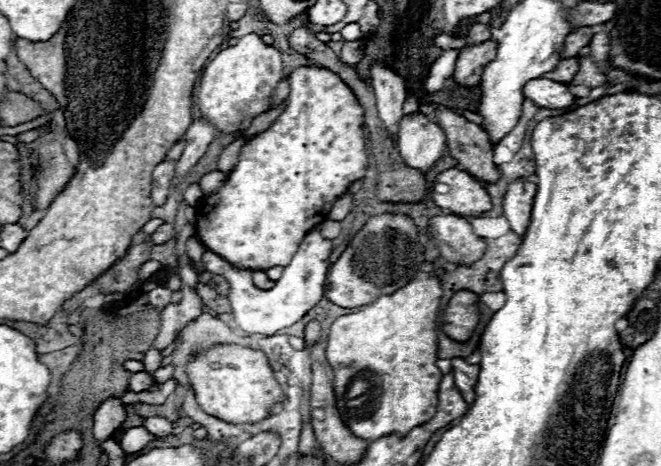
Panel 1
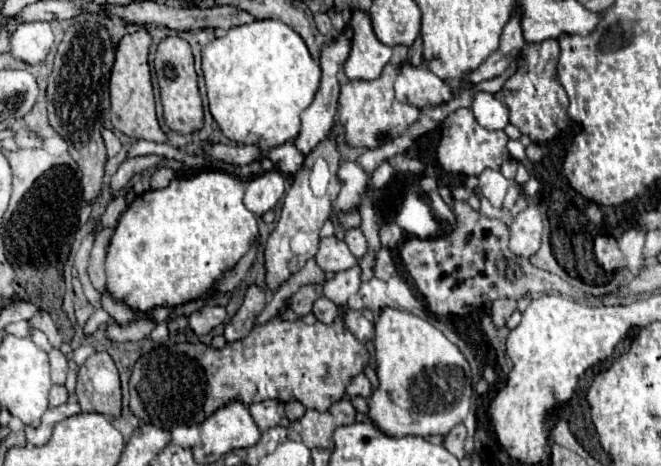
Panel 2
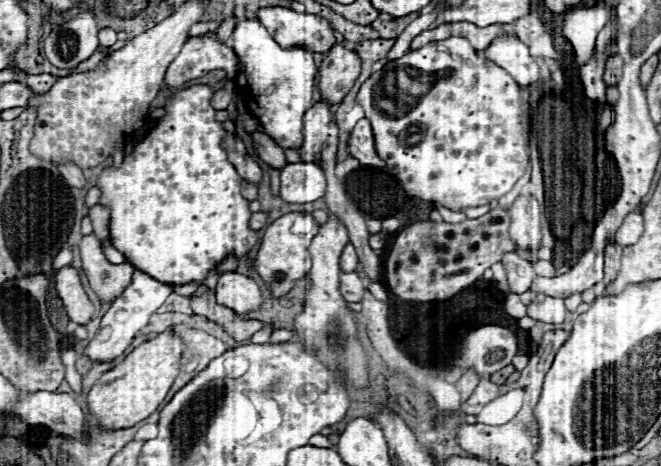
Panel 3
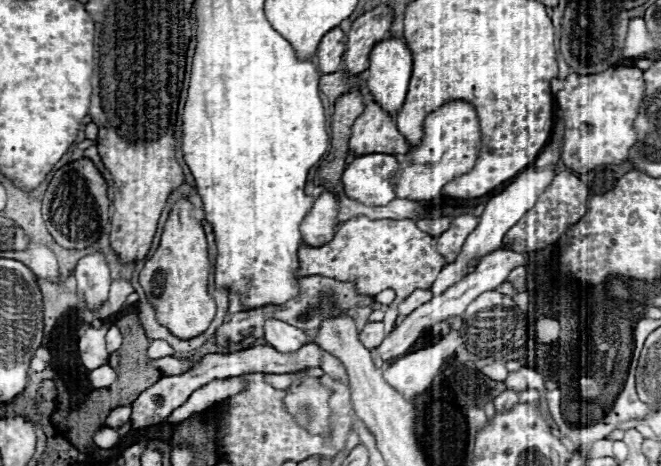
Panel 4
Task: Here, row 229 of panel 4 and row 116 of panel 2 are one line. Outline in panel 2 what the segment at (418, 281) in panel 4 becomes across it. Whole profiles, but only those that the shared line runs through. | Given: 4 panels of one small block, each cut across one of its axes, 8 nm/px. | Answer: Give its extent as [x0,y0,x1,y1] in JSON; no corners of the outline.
[338,64,420,148]

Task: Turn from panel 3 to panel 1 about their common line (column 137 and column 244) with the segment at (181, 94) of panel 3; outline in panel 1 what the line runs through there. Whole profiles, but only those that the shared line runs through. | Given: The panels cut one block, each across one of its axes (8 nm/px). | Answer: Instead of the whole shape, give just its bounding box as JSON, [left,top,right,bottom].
[196,68,368,270]

